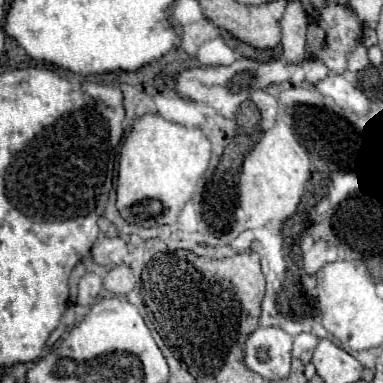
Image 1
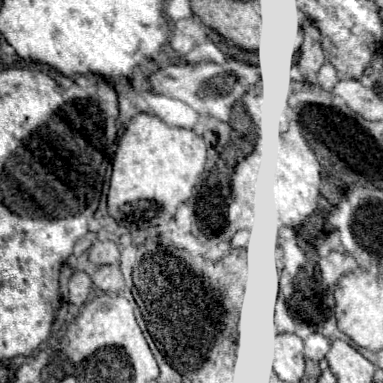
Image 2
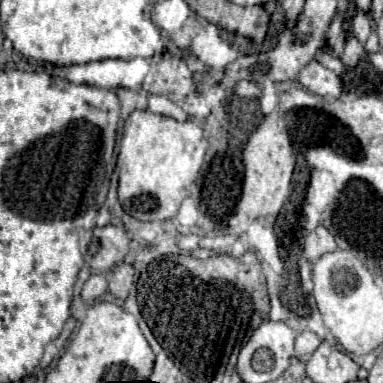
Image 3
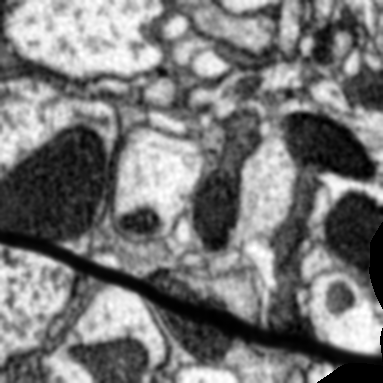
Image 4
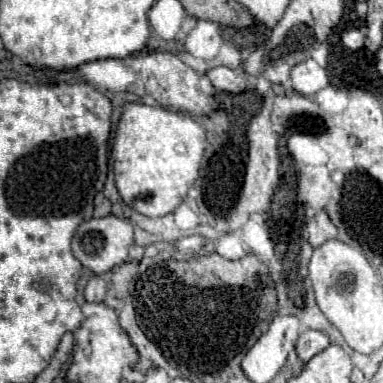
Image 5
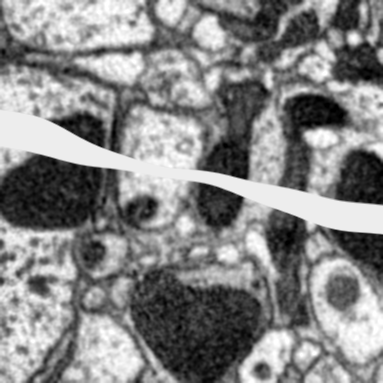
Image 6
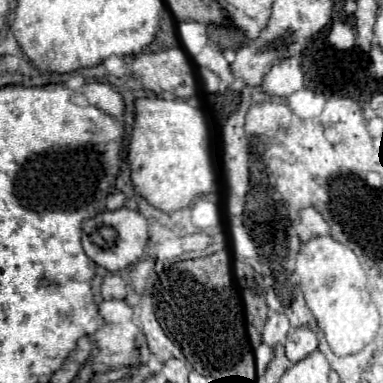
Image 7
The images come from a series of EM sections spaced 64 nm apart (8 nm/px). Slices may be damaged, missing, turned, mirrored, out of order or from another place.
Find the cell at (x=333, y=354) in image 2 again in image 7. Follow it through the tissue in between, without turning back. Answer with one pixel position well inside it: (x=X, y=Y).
(x=310, y=381)

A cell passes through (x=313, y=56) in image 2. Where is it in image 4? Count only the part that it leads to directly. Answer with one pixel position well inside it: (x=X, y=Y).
(x=291, y=30)

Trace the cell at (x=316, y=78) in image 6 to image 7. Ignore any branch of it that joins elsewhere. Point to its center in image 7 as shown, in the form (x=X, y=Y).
(x=286, y=77)

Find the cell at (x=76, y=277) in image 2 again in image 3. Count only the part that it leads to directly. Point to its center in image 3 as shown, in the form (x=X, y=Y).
(x=96, y=286)

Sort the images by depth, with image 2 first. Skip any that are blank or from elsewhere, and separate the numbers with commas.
2, 1, 4, 3, 6, 5, 7

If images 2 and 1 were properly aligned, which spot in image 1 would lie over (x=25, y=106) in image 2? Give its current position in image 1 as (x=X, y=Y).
(x=32, y=107)

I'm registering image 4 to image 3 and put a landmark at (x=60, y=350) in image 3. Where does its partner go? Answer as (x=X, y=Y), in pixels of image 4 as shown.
(x=65, y=333)

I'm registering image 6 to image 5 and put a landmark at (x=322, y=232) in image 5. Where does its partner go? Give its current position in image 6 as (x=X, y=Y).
(x=320, y=242)

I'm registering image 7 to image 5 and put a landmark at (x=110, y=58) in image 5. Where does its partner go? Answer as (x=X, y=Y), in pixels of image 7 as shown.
(x=125, y=55)

